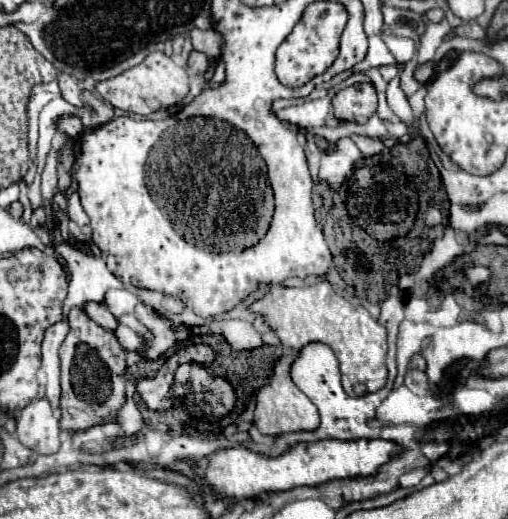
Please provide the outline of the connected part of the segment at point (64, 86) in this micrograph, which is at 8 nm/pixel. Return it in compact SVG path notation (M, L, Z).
M61 73L59 75L59 89L61 89L61 95L63 95L65 101L69 101L73 105L83 105L83 101L81 101L81 89L79 89L77 79L73 79L67 73Z

